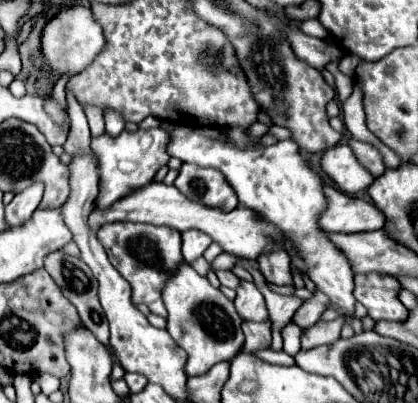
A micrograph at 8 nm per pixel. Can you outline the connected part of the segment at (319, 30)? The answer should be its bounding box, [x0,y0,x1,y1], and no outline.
[301,18,329,40]

